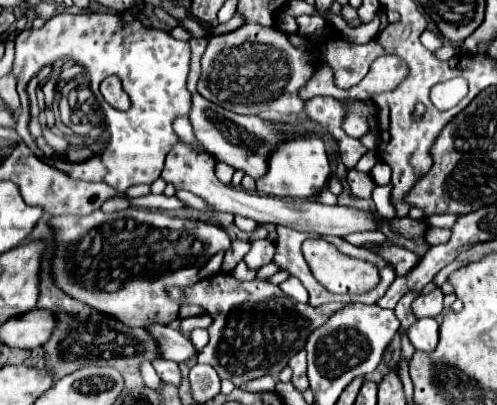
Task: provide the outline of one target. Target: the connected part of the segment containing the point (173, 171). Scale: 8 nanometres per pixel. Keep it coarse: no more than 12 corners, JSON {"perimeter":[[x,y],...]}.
{"perimeter":[[181,141],[161,177],[213,211],[345,237],[381,217],[353,207],[247,193],[215,177],[215,159]]}

